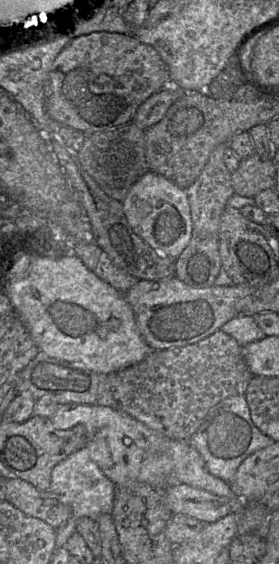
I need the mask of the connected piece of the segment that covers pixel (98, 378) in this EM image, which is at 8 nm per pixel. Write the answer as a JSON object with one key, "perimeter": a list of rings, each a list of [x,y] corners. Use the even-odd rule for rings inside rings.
{"perimeter":[[[217,330],[190,345],[153,350],[139,363],[111,373],[97,373],[82,363],[56,359],[39,351],[17,374],[16,390],[17,394],[30,393],[36,400],[50,396],[59,405],[111,407],[171,439],[189,440],[213,406],[228,397],[245,395],[253,377],[243,356],[243,346]]]}

